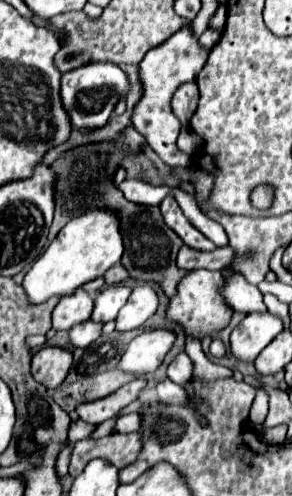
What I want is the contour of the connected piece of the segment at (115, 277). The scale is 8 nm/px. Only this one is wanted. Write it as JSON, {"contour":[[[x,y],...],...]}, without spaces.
{"contour":[[[116,264],[116,266],[112,266],[112,270],[108,270],[108,274],[104,274],[104,280],[106,280],[106,286],[122,284],[128,280],[128,272],[124,270],[122,264]]]}

